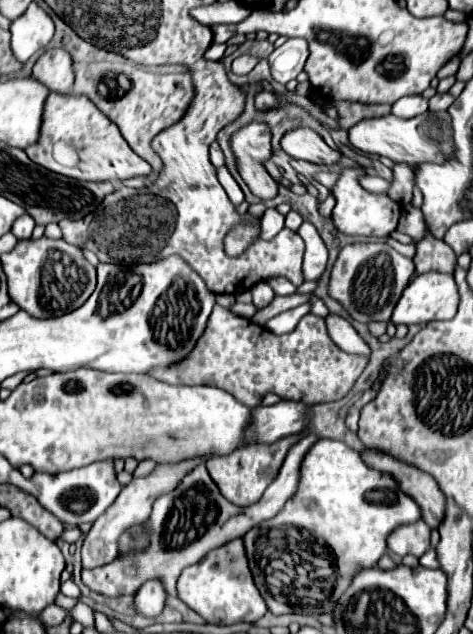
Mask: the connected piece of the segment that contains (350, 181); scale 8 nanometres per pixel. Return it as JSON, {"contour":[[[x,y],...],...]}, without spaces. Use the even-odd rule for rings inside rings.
{"contour":[[[361,166],[357,168],[343,168],[339,174],[337,184],[333,186],[333,194],[337,198],[337,204],[333,208],[333,222],[335,226],[343,232],[343,234],[351,234],[351,236],[389,236],[399,222],[401,216],[401,204],[391,200],[385,192],[369,192],[361,186],[361,176],[365,176],[365,170]]]}

